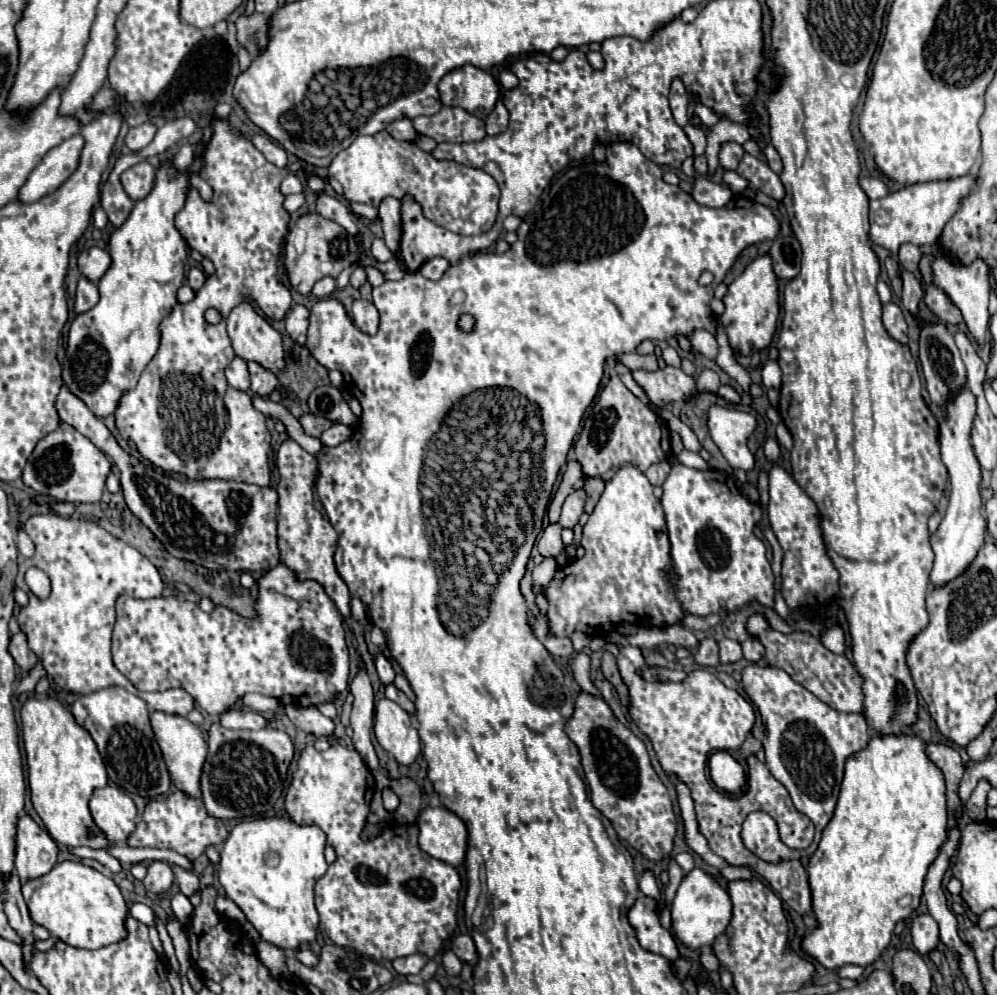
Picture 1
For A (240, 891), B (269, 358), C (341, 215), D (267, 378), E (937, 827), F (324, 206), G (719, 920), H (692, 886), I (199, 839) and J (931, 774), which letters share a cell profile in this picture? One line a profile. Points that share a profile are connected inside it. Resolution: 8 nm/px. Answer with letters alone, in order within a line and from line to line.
A
B
C F
D
E J
G H
I

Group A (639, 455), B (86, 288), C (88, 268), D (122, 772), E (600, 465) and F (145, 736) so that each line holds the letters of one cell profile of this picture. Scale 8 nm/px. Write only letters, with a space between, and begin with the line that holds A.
A E
B
C
D F

